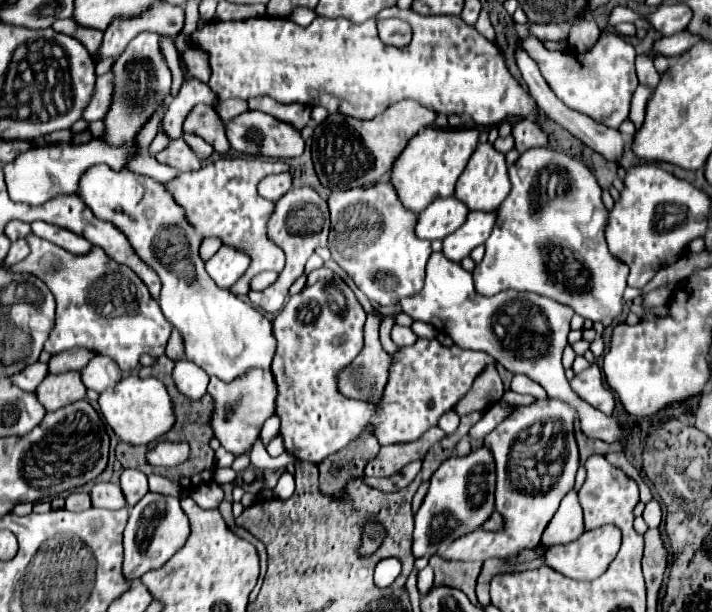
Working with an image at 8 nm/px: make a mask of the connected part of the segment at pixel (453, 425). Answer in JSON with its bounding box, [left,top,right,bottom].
[439,411,459,433]

